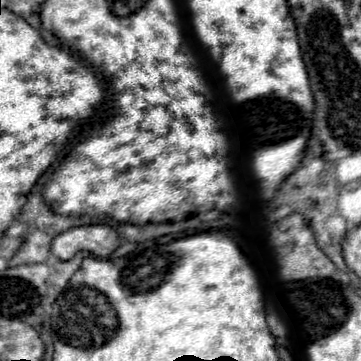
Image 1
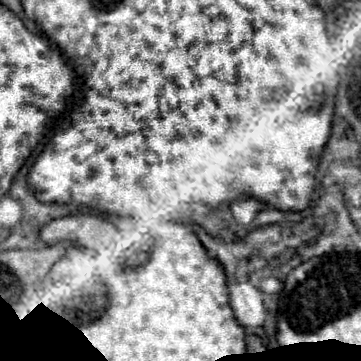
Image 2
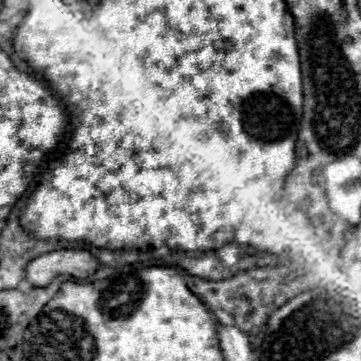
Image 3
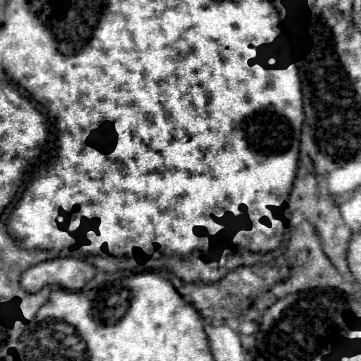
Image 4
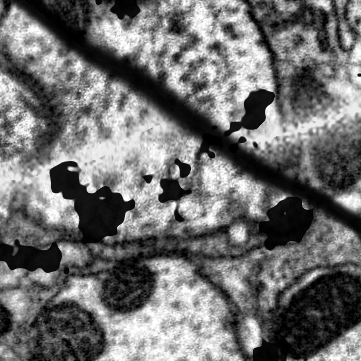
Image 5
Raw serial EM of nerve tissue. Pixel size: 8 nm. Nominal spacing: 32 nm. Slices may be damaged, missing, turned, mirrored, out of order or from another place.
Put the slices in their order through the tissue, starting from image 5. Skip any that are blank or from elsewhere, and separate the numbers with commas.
5, 3, 1, 4, 2

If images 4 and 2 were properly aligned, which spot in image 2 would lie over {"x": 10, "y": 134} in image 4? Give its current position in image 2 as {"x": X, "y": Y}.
{"x": 37, "y": 86}

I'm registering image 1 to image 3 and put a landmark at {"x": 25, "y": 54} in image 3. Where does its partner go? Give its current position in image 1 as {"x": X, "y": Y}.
{"x": 54, "y": 27}

